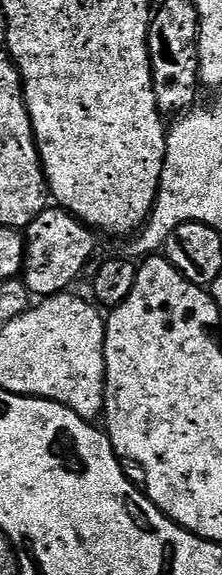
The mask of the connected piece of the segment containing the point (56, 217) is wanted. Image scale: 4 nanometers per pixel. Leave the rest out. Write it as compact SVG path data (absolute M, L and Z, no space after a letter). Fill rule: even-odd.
M57 206L44 209L25 229L24 235L26 257L20 279L34 298L59 296L67 291L70 283L85 270L86 263L94 256L94 229L87 228L71 212Z

